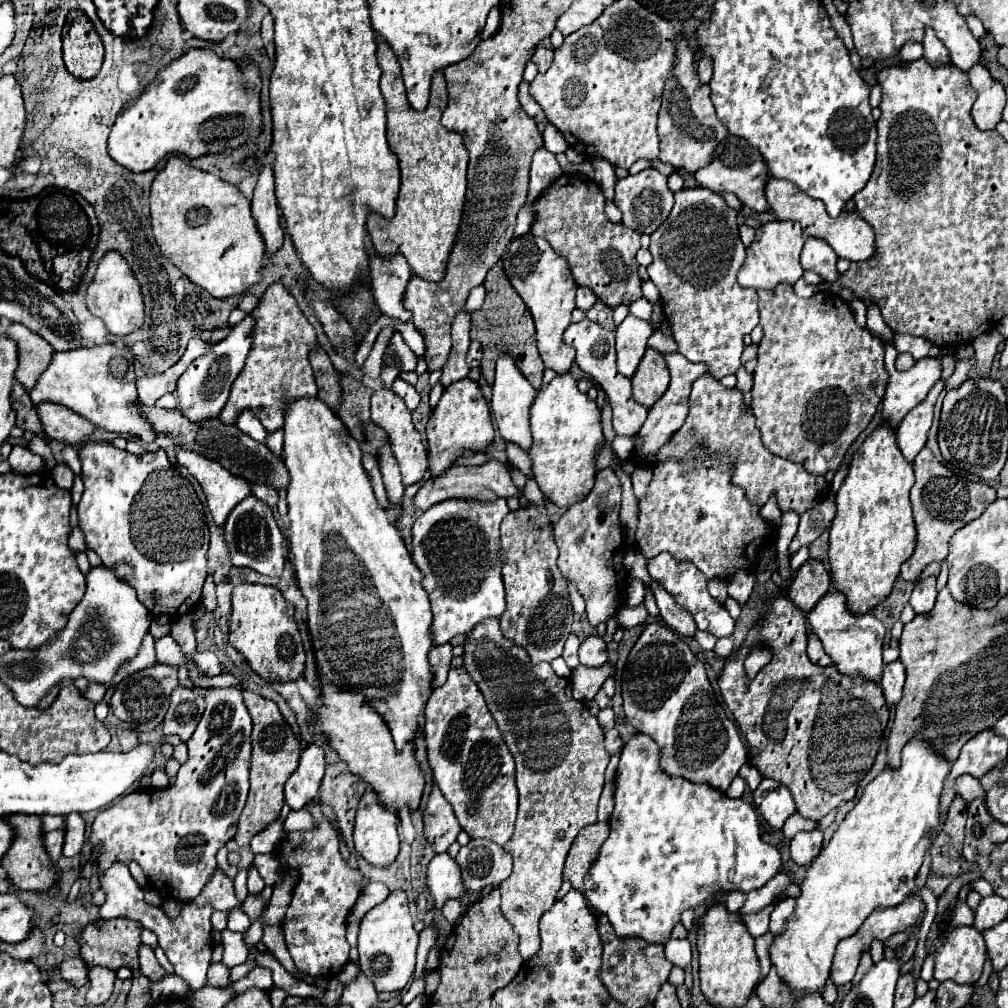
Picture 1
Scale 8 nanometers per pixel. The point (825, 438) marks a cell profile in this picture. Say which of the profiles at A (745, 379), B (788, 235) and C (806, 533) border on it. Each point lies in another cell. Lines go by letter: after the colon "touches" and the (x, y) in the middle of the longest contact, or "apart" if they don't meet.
A: touches (753, 382)
B: touches (775, 286)
C: apart

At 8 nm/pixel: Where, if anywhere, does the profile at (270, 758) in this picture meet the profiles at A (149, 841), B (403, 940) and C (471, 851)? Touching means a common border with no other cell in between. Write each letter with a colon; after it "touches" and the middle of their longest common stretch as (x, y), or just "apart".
A: touches (250, 759)
B: apart
C: apart

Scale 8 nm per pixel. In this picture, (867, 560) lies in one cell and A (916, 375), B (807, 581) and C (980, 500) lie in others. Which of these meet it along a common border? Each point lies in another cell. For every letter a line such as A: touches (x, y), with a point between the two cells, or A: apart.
A: touches (889, 423)
B: touches (831, 580)
C: touches (912, 517)

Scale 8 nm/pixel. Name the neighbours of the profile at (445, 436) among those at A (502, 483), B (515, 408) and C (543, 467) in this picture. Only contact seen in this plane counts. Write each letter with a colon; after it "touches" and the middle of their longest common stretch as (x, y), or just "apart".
A: touches (443, 472)
B: touches (491, 417)
C: apart

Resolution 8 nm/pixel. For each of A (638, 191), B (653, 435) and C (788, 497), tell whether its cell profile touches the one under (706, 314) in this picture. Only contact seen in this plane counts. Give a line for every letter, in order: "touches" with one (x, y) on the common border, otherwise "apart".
A: touches (667, 216)
B: touches (692, 361)
C: touches (712, 376)

